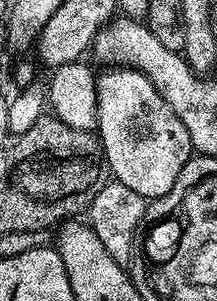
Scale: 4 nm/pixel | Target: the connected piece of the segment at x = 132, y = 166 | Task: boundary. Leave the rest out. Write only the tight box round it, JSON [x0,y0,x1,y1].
[96,68,192,200]

